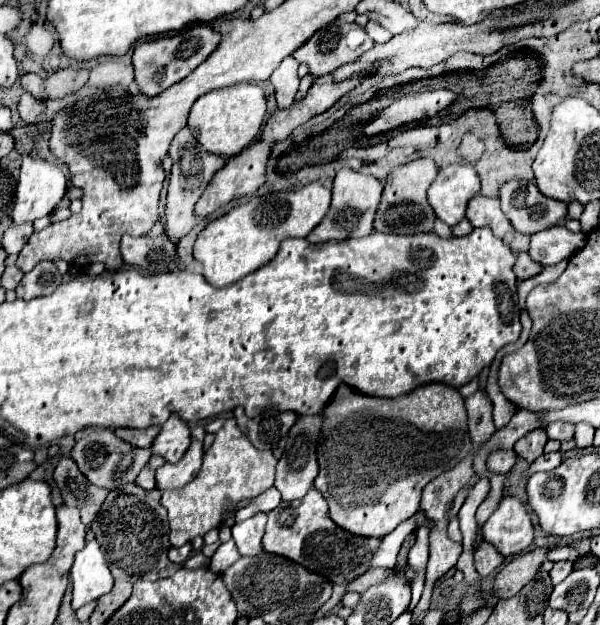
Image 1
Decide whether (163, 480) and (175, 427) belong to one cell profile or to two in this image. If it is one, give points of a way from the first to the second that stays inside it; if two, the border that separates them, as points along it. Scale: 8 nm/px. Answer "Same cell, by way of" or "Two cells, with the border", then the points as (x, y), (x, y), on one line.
Two cells, with the border (167, 462), (180, 462), (180, 459), (182, 459), (184, 453), (186, 453), (188, 447), (190, 446), (191, 437)

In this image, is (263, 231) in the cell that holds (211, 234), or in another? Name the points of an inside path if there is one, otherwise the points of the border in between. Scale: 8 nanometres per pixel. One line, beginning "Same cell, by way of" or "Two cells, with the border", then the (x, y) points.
Same cell, by way of (225, 227)

